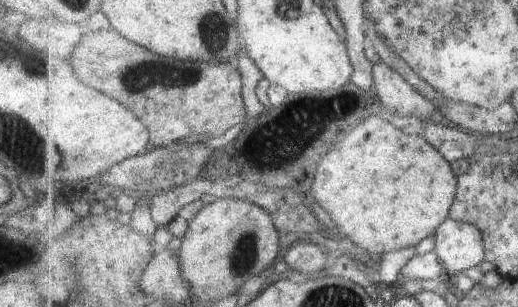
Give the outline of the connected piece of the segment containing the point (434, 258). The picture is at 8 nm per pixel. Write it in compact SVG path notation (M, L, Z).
M432 250L430 253L412 257L397 274L399 281L404 280L429 280L448 278L448 270L438 259L437 253Z

